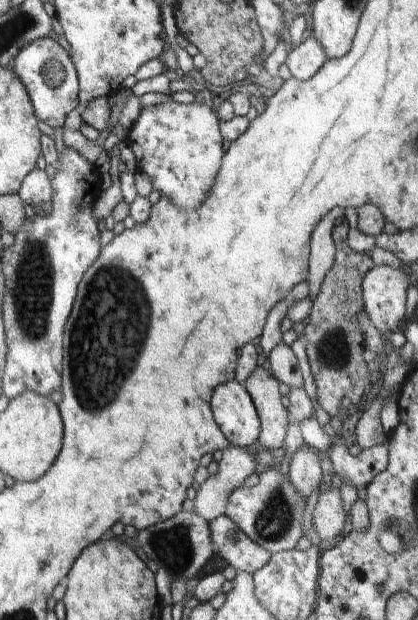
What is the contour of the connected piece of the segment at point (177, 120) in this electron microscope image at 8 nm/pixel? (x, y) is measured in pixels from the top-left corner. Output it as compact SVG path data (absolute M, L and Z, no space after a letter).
M173 100L143 109L125 139L135 153L136 167L149 176L154 189L159 190L162 196L167 196L179 209L185 208L185 211L197 208L203 203L212 188L226 154L222 148L223 140L216 109L210 109L197 101L192 104L179 104Z

